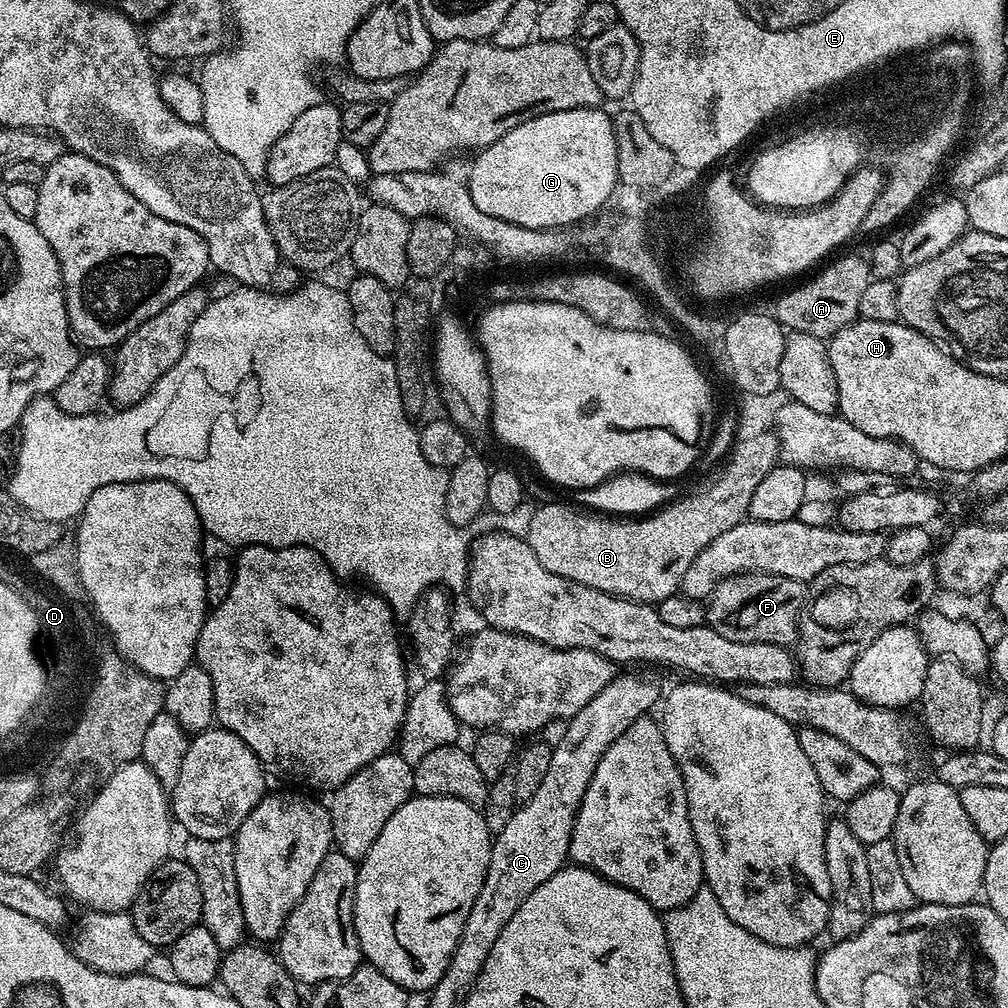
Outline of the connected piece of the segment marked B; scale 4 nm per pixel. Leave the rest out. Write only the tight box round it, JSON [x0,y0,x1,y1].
[526,430,780,606]

